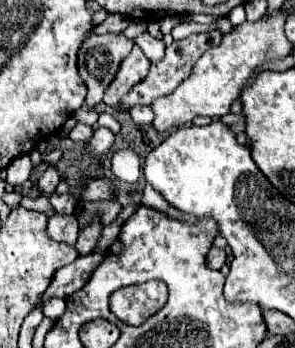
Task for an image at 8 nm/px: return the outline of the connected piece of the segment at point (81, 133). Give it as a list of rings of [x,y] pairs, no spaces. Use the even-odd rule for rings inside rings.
[[[80,122],[68,134],[68,138],[74,140],[74,142],[86,142],[90,136],[92,136],[92,126],[86,126],[86,124],[80,124]]]

